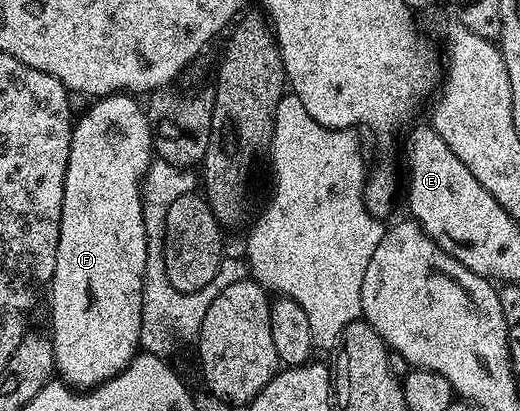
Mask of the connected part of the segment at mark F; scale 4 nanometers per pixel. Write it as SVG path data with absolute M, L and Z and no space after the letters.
M127 93L96 98L71 128L57 261L49 284L49 338L58 378L72 389L94 389L106 379L121 374L141 347L143 274L147 260L141 184L147 166L153 161L153 135L151 139L148 112L144 108L143 112L135 99L138 98Z

